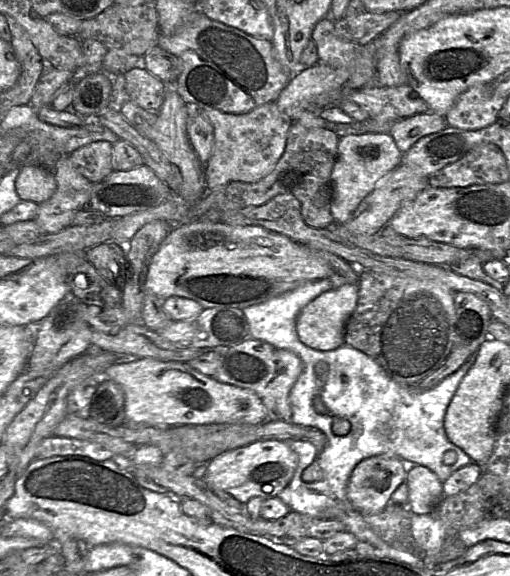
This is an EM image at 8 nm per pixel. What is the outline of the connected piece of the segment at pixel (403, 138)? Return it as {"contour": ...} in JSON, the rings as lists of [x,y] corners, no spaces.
{"contour":[[[433,112],[417,114],[396,121],[389,135],[402,153],[407,152],[419,139],[448,127],[446,117]]]}

